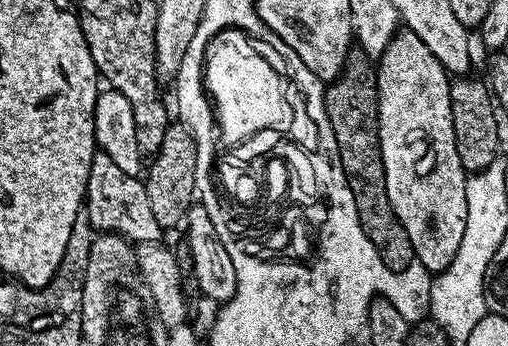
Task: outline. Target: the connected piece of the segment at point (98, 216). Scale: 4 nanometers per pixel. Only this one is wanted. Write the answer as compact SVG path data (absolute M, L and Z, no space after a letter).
M94 153L91 160L89 183L85 189L85 205L89 214L89 225L94 231L119 234L130 240L157 240L162 237L163 228L151 212L151 200L147 200L147 188L138 175L119 169L111 156Z

